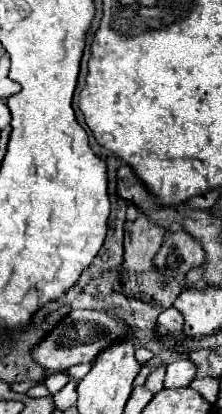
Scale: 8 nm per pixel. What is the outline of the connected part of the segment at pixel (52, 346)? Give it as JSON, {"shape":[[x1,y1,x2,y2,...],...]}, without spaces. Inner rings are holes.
{"shape":[[73,310,31,350,33,362,51,372,65,372,69,366,79,362,93,362,95,356,111,342,125,336,125,326,115,316,99,310]]}

